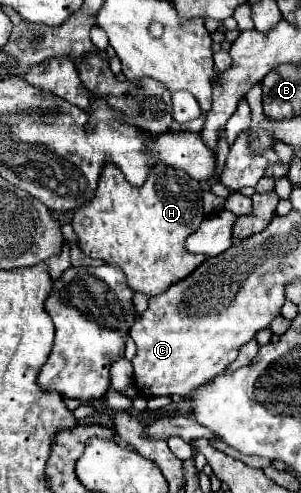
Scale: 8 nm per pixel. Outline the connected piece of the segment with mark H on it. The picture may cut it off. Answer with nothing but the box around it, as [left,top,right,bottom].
[72,165,206,297]

